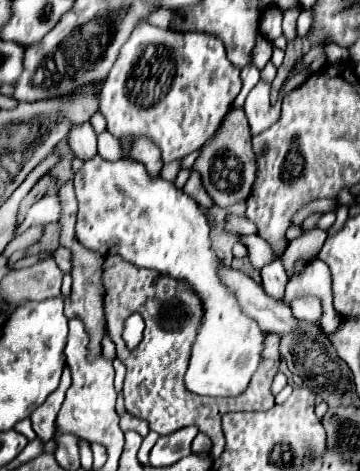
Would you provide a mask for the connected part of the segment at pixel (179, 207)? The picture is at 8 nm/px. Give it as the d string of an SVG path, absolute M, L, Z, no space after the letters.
M97 155L91 161L85 161L85 167L77 171L73 185L75 185L75 195L79 201L75 239L83 247L103 253L103 257L119 255L125 261L133 263L135 267L161 271L165 275L171 275L173 279L187 281L191 289L199 295L201 305L203 305L203 319L201 319L201 327L197 329L195 343L191 347L191 359L189 359L189 367L185 373L185 387L191 393L205 395L205 397L241 395L261 363L261 353L265 347L263 343L265 343L267 333L257 325L255 319L247 317L241 311L241 305L237 303L235 295L221 283L217 275L219 257L213 251L213 245L209 239L211 229L199 205L183 189L177 189L173 183L165 179L151 179L141 163L127 161L127 159L111 163Z

